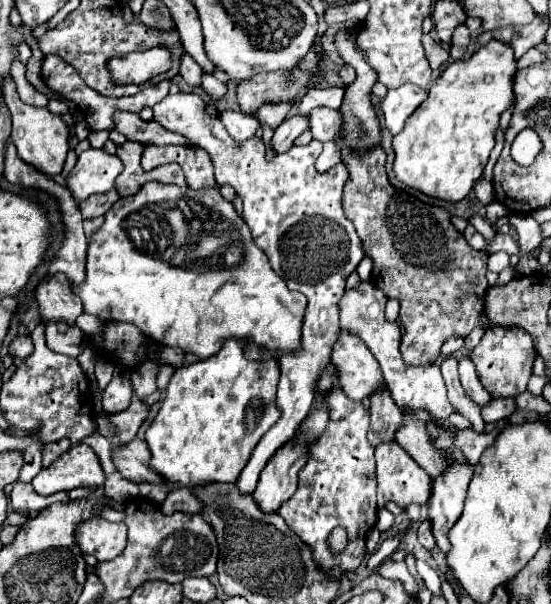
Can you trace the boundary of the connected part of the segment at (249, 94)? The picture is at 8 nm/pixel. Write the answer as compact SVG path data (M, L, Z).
M313 49L307 53L307 57L297 65L293 71L277 71L277 73L259 73L247 81L243 81L237 89L237 99L243 113L253 113L257 107L261 107L267 101L299 101L299 97L307 91L307 87L313 87L315 75L309 73L317 71L319 55L313 53Z

